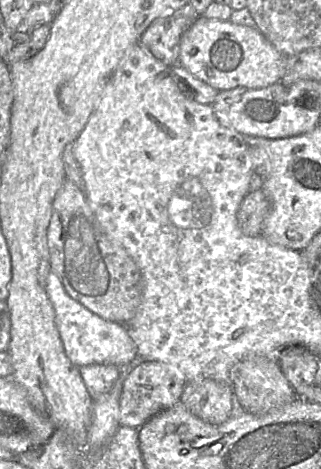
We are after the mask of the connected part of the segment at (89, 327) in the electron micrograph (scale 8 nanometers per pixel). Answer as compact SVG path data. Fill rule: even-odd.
M52 270L47 276L46 290L54 308L55 322L64 351L75 366L112 364L121 368L139 360L136 346L128 335L126 326L105 320L74 300Z

